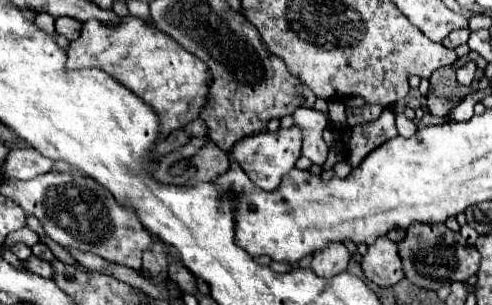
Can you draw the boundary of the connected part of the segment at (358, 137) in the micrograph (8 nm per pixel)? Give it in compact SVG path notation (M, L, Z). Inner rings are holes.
M387 107L383 109L377 121L357 125L351 129L351 139L347 145L347 161L351 163L351 167L357 167L373 149L377 149L391 137L397 137L397 129L395 129L395 115Z

